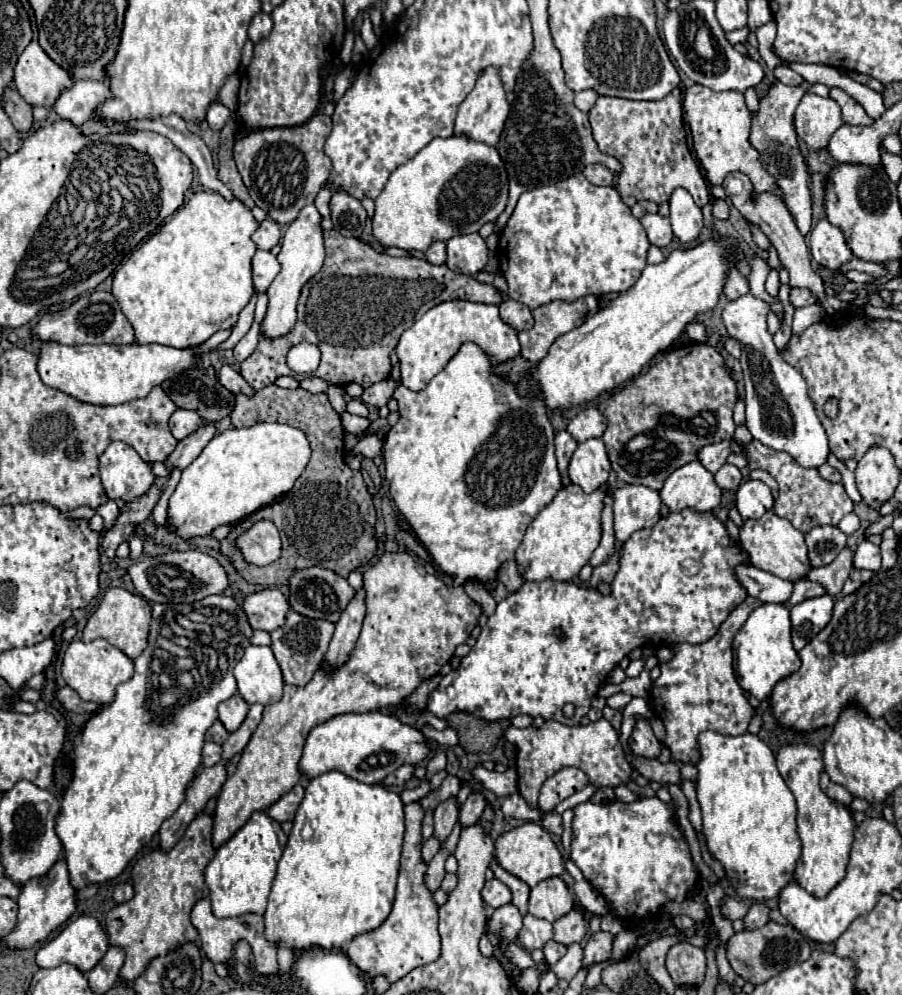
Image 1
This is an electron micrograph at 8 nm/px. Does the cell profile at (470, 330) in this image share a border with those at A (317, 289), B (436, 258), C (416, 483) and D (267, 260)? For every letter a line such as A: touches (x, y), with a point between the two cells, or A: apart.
A: touches (438, 304)
B: apart
C: touches (446, 365)
D: apart

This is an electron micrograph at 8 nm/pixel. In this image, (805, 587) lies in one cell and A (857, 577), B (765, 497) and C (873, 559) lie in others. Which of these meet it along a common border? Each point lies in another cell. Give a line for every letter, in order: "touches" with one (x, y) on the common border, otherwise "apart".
A: apart
B: apart
C: apart

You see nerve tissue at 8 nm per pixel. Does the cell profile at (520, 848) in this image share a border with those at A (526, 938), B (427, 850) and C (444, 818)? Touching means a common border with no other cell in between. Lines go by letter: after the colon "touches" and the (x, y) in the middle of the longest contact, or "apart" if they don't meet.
A: apart
B: apart
C: apart

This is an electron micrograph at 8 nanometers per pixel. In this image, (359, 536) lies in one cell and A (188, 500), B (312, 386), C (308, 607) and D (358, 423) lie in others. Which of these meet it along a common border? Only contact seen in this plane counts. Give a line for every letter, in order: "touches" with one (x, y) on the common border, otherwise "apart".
A: touches (304, 467)
B: touches (311, 392)
C: touches (315, 566)
D: touches (341, 423)

